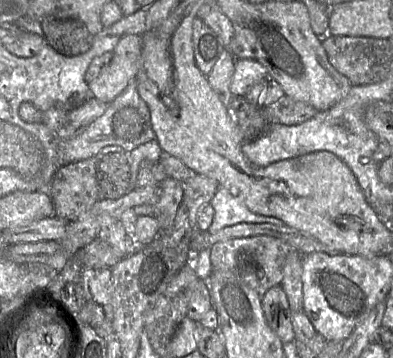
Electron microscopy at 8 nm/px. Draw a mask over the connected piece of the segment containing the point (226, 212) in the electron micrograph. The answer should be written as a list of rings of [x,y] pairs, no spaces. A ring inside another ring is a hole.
[[[219,186],[210,204],[214,209],[214,218],[208,232],[215,233],[227,226],[239,223],[268,223],[275,226],[285,225],[283,221],[271,216],[253,213],[245,205],[244,197],[237,187],[229,189]]]

